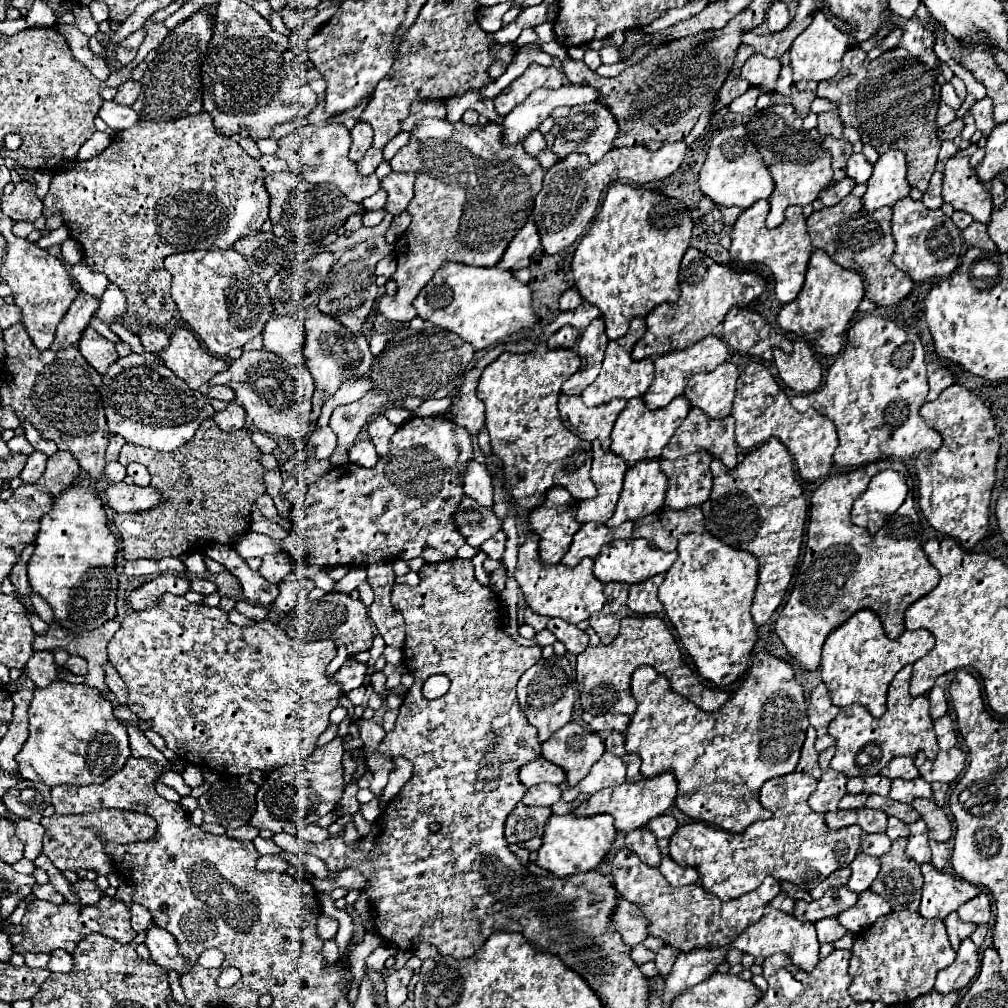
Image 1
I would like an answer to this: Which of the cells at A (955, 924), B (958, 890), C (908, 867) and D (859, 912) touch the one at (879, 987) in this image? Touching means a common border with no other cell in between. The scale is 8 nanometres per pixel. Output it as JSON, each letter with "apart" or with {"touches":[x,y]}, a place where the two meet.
{"A":{"touches":[948,937]},"B":{"touches":[929,917]},"C":{"touches":[905,909]},"D":{"touches":[874,923]}}

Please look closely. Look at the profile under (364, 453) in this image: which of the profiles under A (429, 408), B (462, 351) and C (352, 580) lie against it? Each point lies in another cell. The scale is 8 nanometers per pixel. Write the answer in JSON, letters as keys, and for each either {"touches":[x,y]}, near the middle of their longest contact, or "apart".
{"A":"apart","B":{"touches":[349,450]},"C":"apart"}

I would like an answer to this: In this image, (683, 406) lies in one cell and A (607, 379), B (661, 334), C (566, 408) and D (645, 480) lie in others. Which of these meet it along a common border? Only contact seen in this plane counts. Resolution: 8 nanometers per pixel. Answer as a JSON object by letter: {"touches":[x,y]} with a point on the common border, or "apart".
{"A":{"touches":[634,397]},"B":"apart","C":{"touches":[614,423]},"D":{"touches":[644,459]}}

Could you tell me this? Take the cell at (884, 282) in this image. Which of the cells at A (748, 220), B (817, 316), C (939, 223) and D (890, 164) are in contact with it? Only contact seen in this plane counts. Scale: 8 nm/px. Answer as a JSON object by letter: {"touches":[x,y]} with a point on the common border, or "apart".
{"A":{"touches":[809,234]},"B":{"touches":[843,267]},"C":{"touches":[894,249]},"D":{"touches":[877,208]}}

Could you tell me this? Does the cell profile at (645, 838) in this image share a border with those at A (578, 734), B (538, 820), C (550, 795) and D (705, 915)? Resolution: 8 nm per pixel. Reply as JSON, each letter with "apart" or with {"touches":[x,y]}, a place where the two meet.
{"A":"apart","B":"apart","C":"apart","D":{"touches":[639,858]}}

